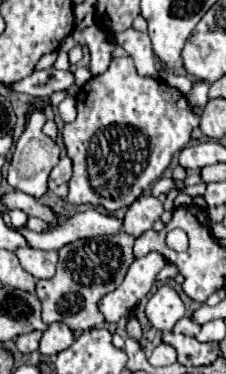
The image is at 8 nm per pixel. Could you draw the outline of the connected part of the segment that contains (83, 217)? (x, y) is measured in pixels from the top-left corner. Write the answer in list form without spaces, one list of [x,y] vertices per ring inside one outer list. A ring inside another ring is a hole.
[[[90,208],[86,212],[78,212],[76,216],[70,216],[60,226],[42,232],[32,232],[28,228],[20,228],[24,238],[32,248],[40,250],[60,250],[62,246],[80,240],[80,238],[100,238],[110,236],[122,230],[122,220],[116,216],[100,214],[98,210]]]

